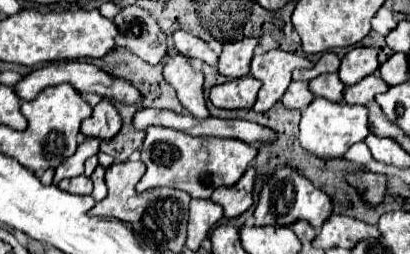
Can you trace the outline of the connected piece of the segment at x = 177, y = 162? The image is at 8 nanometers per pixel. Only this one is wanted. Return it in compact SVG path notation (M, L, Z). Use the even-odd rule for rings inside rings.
M151 127L147 129L141 149L141 161L147 165L147 173L137 183L137 191L141 193L153 187L173 187L187 191L191 197L209 199L217 187L235 185L255 157L257 149L243 141L193 137L175 129Z

